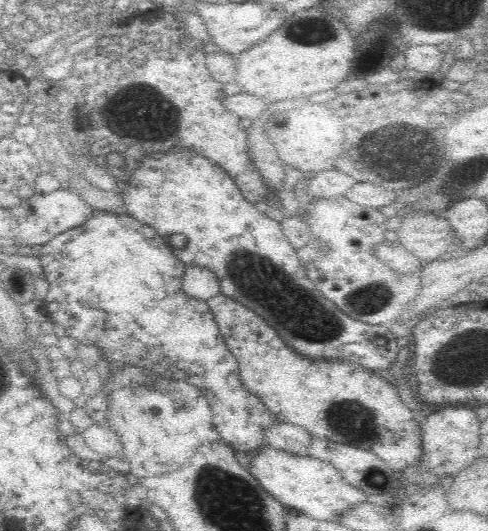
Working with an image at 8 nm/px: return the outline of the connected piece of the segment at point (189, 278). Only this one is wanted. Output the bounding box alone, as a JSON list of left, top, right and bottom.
[182,266,223,302]

